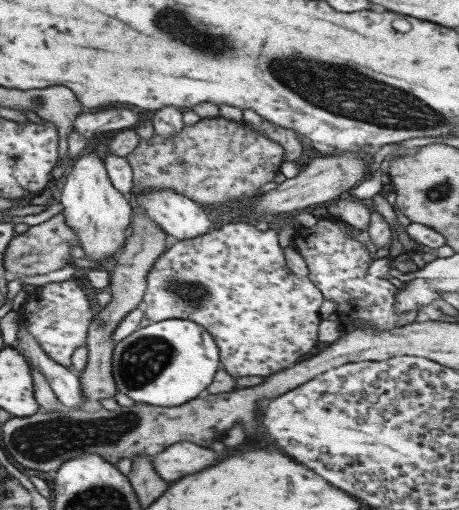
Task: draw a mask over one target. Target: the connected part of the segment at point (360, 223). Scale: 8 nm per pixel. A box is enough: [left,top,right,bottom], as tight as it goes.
[327,195,371,230]

